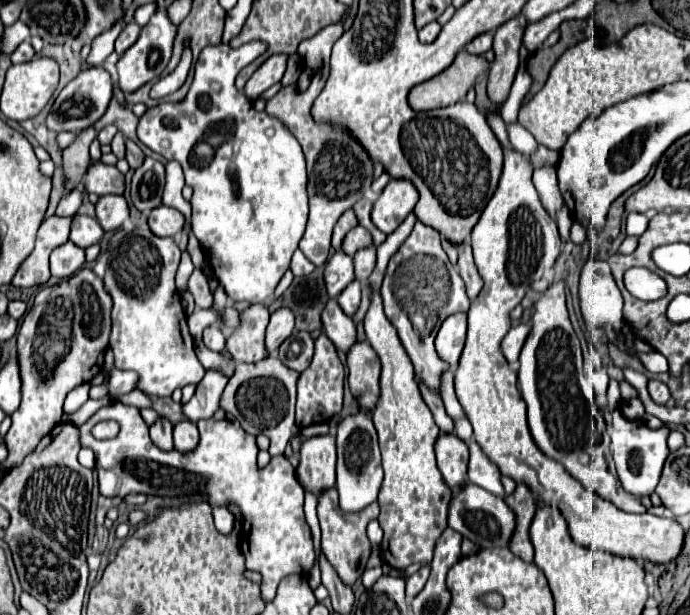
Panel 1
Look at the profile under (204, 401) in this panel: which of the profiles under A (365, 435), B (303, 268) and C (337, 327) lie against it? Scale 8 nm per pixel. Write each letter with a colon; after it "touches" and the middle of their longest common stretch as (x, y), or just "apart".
A: apart
B: apart
C: apart

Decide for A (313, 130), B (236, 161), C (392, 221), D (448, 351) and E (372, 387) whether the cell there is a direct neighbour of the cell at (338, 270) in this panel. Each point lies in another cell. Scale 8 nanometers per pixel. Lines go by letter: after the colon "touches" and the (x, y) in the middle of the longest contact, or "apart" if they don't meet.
A: touches (327, 257)
B: apart
C: apart
D: apart
E: apart

